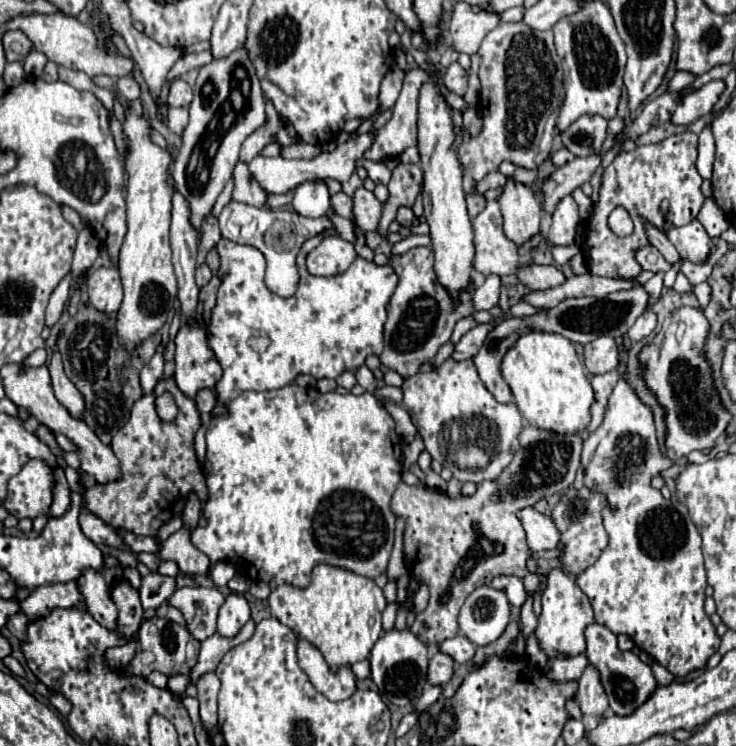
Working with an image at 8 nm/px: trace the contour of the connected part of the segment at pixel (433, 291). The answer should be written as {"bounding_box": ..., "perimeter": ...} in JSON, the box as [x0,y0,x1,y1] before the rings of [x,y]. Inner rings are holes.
{"bounding_box":[380,248,472,378],"perimeter":[[[412,248],[400,256],[390,256],[388,262],[396,276],[398,286],[388,304],[388,318],[384,324],[384,350],[380,362],[398,372],[402,378],[410,378],[420,372],[420,366],[436,356],[442,344],[450,340],[454,324],[472,314],[470,292],[464,292],[460,306],[454,308],[450,294],[436,282],[432,248]]]}

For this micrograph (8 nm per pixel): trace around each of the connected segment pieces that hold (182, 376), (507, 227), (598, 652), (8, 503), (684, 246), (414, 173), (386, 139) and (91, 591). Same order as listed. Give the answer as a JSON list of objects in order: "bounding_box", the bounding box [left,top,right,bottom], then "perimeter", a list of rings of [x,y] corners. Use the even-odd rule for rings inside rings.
[{"bounding_box":[174,319,222,398],"perimeter":[[[197,319],[192,324],[182,323],[175,338],[176,370],[174,382],[184,396],[196,398],[202,388],[214,390],[222,378],[222,366],[210,352],[206,330]]]},{"bounding_box":[498,182,542,248],"perimeter":[[[508,182],[498,204],[504,216],[504,234],[518,248],[540,232],[542,204],[528,186]]]},{"bounding_box":[586,624,658,716],"perimeter":[[[590,624],[586,628],[586,644],[588,644],[586,648],[588,662],[598,668],[600,680],[606,688],[606,694],[610,698],[610,708],[614,710],[614,714],[630,716],[630,712],[640,708],[654,694],[654,688],[658,688],[658,682],[652,674],[652,668],[644,664],[636,654],[620,652],[616,644],[616,636],[606,626]]]},{"bounding_box":[2,460,54,518],"perimeter":[[[30,460],[24,468],[8,482],[8,496],[2,506],[22,518],[38,518],[50,512],[54,500],[54,468],[46,460]]]},{"bounding_box":[666,220,716,264],"perimeter":[[[692,220],[690,224],[680,228],[666,224],[666,228],[668,228],[668,234],[666,234],[668,240],[676,246],[678,254],[684,260],[690,260],[694,264],[706,264],[712,252],[716,250],[716,244],[712,242],[712,238],[706,234],[706,230],[698,220]]]},{"bounding_box":[378,164,422,236],"perimeter":[[[398,164],[392,172],[392,180],[388,184],[390,198],[384,204],[384,212],[378,224],[378,234],[386,236],[390,222],[396,218],[396,210],[400,206],[412,206],[418,192],[422,190],[422,168],[418,164]]]},{"bounding_box":[364,68,428,160],"perimeter":[[[412,68],[406,72],[404,86],[398,102],[394,104],[392,118],[384,128],[378,130],[374,144],[364,152],[368,160],[388,160],[398,158],[406,148],[416,146],[418,136],[418,96],[422,84],[428,82],[428,72],[422,68]]]},{"bounding_box":[78,570,118,628],"perimeter":[[[86,570],[80,578],[78,578],[84,602],[88,612],[92,614],[92,618],[102,624],[104,628],[116,628],[118,626],[118,608],[112,602],[112,598],[108,596],[108,586],[104,582],[104,574],[94,572],[94,570]]]}]

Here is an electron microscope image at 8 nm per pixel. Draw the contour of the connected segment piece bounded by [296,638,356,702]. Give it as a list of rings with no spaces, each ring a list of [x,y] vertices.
[[[298,638],[296,652],[298,652],[300,668],[308,674],[314,688],[318,692],[322,692],[328,700],[338,702],[338,700],[350,698],[354,694],[356,676],[352,674],[350,666],[342,666],[340,670],[332,672],[326,664],[324,656],[320,654],[320,650],[314,644],[310,644],[308,640],[302,640],[302,638]]]

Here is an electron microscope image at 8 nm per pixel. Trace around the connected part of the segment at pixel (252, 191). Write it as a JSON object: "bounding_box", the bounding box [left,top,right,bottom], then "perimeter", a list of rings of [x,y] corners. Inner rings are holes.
{"bounding_box":[232,162,268,208],"perimeter":[[[242,162],[236,164],[236,168],[234,168],[234,180],[236,180],[236,186],[234,186],[232,200],[242,202],[242,204],[250,204],[250,206],[258,206],[258,208],[266,206],[268,196],[258,186],[258,182],[250,176],[246,164],[242,164]]]}

